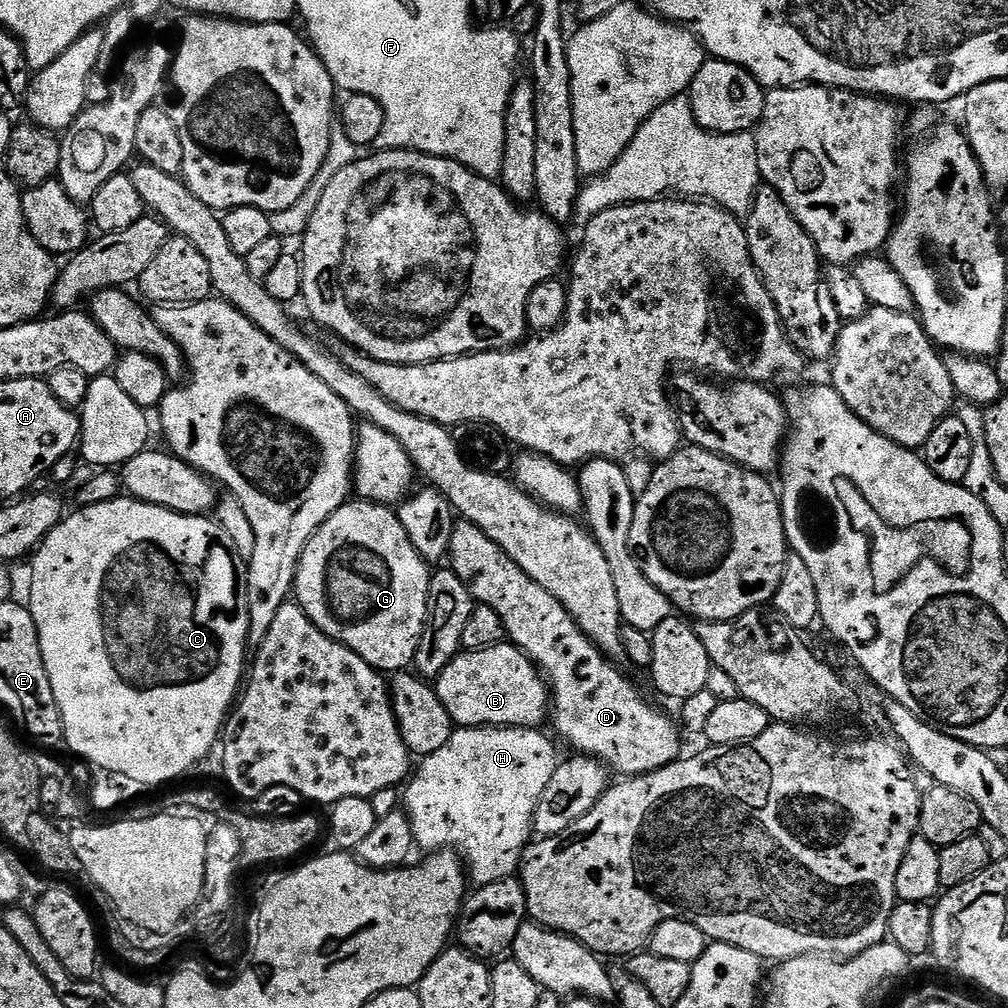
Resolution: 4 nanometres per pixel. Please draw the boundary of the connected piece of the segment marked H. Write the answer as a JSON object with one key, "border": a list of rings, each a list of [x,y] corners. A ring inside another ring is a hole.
{"border":[[[457,727],[455,731],[453,731],[452,737],[450,738],[450,742],[446,742],[446,746],[442,746],[442,750],[434,750],[434,754],[430,754],[429,756],[423,757],[419,761],[418,767],[415,769],[414,775],[407,781],[406,791],[403,793],[402,800],[406,805],[406,811],[408,813],[408,817],[410,818],[410,826],[412,827],[412,833],[414,834],[414,838],[416,839],[416,848],[422,850],[425,848],[425,853],[431,854],[433,852],[443,852],[445,850],[455,850],[462,857],[465,865],[467,875],[470,877],[471,883],[473,880],[473,885],[479,886],[481,884],[489,884],[490,882],[498,882],[499,880],[507,880],[509,878],[515,877],[517,875],[518,869],[522,863],[522,857],[524,855],[525,848],[528,847],[530,843],[530,837],[533,835],[534,829],[532,827],[532,819],[534,818],[534,814],[538,810],[538,802],[542,798],[543,792],[546,790],[546,786],[550,783],[550,778],[554,775],[554,770],[556,769],[556,765],[558,763],[558,755],[556,756],[556,748],[552,745],[553,737],[551,735],[543,736],[543,731],[540,728],[462,728]]]}

